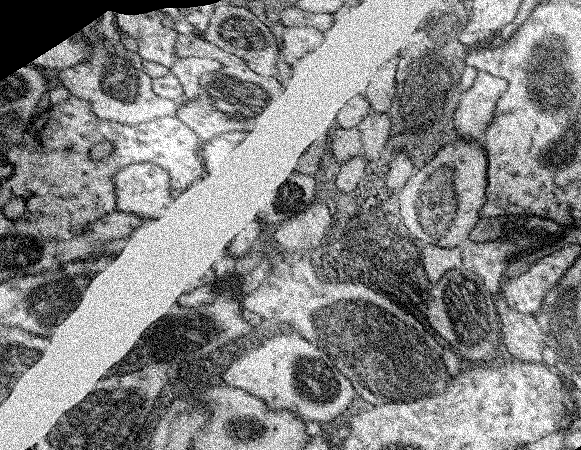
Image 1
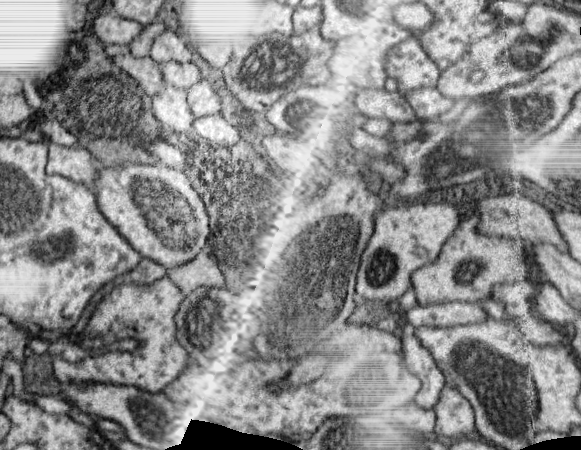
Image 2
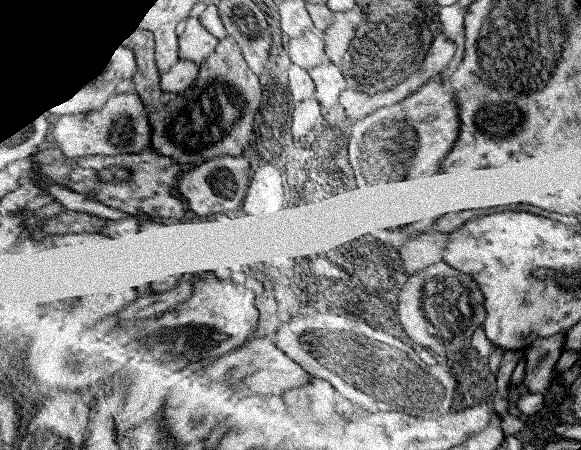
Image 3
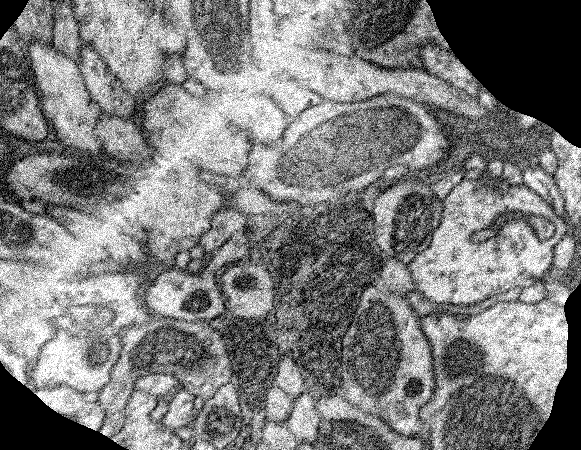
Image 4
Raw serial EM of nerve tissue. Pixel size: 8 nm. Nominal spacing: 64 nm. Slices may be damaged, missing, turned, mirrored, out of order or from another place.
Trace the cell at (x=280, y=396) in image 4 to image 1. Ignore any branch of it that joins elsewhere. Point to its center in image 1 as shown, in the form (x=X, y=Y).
(x=346, y=145)

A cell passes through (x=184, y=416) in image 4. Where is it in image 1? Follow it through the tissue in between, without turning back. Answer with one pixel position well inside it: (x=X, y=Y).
(x=187, y=70)

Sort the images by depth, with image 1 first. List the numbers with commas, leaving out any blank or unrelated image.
1, 2, 3, 4

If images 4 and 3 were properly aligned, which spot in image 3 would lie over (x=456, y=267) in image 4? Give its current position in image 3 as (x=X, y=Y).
(x=510, y=244)

